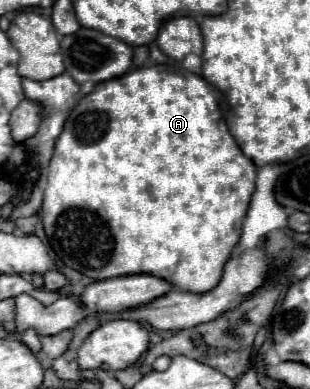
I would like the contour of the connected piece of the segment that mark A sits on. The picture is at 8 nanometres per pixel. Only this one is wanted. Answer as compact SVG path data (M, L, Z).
M153 65L153 67L139 67L123 75L121 79L109 79L107 83L99 83L89 95L85 95L69 113L65 121L65 129L55 141L55 153L47 167L47 187L41 207L41 221L47 233L47 239L57 253L57 257L71 269L81 271L91 279L109 279L117 275L133 275L133 273L149 273L161 277L181 291L191 293L205 293L211 291L223 273L223 265L229 259L233 247L241 237L241 225L255 191L255 175L257 167L251 159L247 159L239 145L235 143L233 135L227 129L225 117L217 100L219 94L203 77L175 65Z

